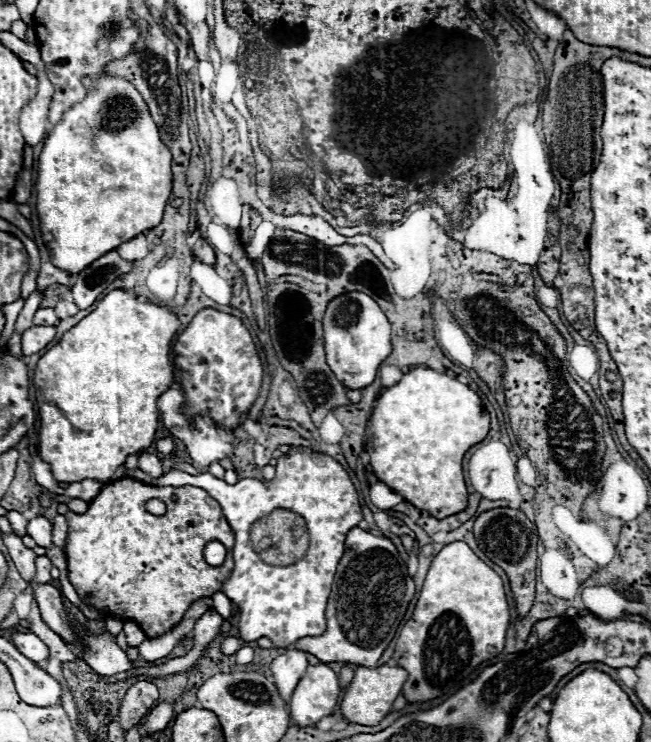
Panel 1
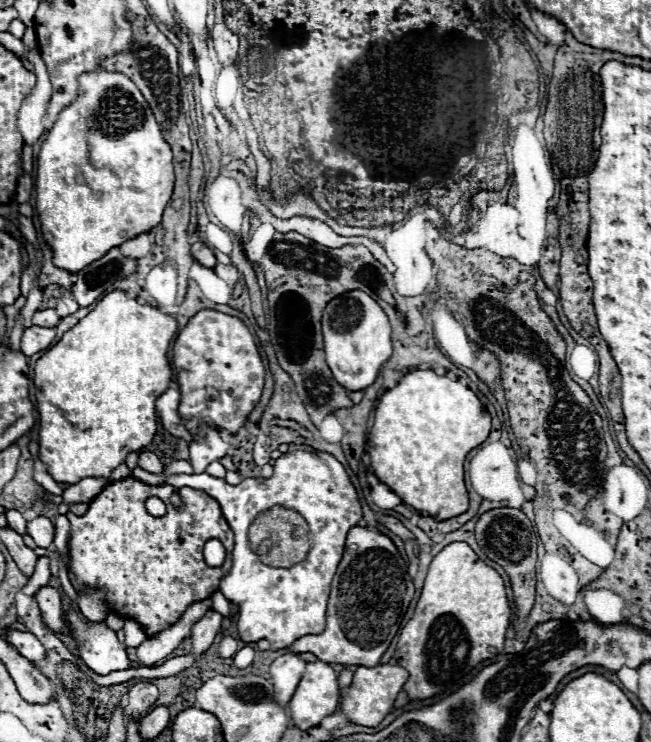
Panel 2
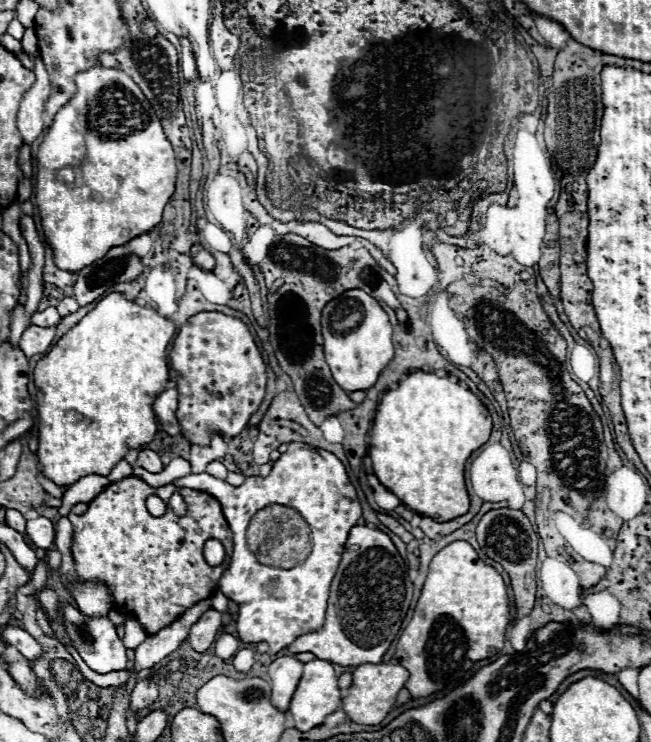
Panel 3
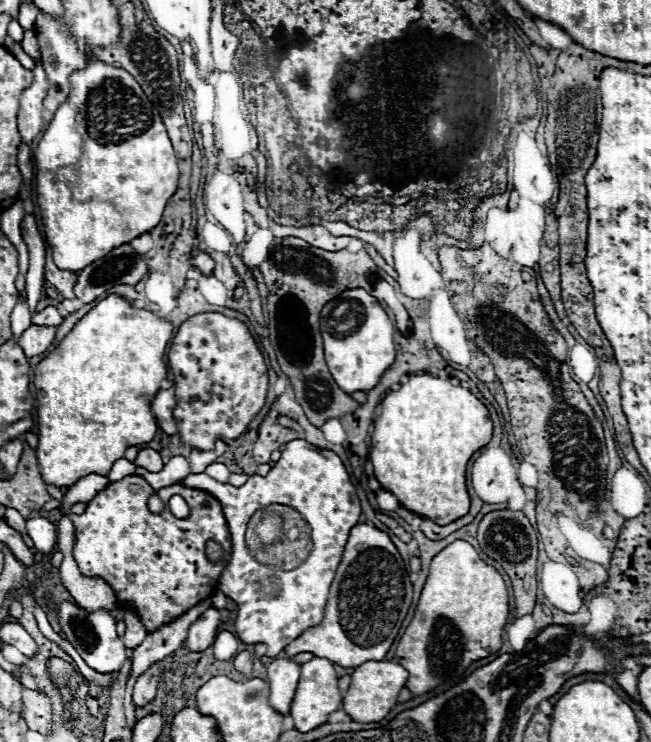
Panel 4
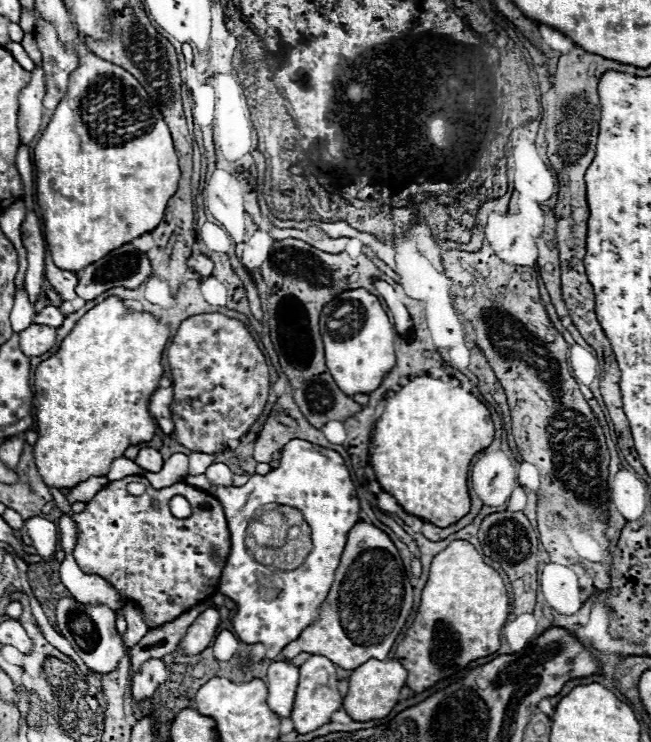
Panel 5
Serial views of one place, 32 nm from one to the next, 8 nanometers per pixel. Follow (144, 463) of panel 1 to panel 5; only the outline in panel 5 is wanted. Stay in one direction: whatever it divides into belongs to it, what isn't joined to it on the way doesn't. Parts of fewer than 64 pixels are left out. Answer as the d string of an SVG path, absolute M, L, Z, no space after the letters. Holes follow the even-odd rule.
M142 448L138 458L134 460L140 468L148 470L148 472L160 472L162 470L162 456L158 450L154 448Z

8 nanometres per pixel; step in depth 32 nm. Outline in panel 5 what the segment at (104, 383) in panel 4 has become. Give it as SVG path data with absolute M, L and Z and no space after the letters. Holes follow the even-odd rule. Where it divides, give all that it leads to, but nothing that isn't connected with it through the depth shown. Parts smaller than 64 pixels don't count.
M110 296L104 302L96 304L92 310L88 310L76 322L76 326L72 328L72 332L62 340L60 348L48 360L44 360L44 362L38 364L38 368L36 368L36 380L34 380L34 386L36 386L34 406L36 406L36 418L38 418L38 442L34 446L34 458L36 458L36 466L40 470L40 476L42 476L42 480L48 486L52 486L52 488L72 488L78 482L86 480L88 476L106 476L108 470L110 470L110 464L116 458L124 456L124 450L128 448L128 444L140 444L140 442L152 440L154 430L156 430L156 420L148 412L148 402L150 402L150 398L152 398L154 390L158 388L158 382L160 382L160 378L164 374L162 352L164 352L168 340L170 340L170 326L158 322L158 318L154 318L148 312L132 312L132 310L128 310L124 306L124 302L120 298Z

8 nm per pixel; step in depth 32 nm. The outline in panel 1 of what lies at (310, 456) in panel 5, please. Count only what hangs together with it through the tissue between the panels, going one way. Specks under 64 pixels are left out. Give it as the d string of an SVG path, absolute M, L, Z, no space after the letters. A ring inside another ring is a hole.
M290 448L290 454L278 458L276 476L268 482L244 478L238 484L226 484L222 478L202 472L190 476L182 470L170 470L152 482L154 486L200 486L224 508L224 516L236 532L234 570L224 582L222 592L240 606L240 638L246 642L262 636L270 638L274 648L286 648L300 638L320 636L326 632L326 600L332 588L336 566L344 554L346 534L362 522L358 492L346 470L326 454L308 448ZM284 508L306 520L310 544L306 554L290 566L270 566L254 552L250 544L250 528L256 520L272 510Z

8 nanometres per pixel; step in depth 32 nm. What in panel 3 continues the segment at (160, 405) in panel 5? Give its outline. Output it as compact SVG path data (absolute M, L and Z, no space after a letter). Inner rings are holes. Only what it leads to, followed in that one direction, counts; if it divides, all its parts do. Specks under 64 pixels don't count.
M174 388L164 390L154 402L154 412L156 412L162 428L168 434L180 434L182 432L180 422L176 418L176 408L178 408L178 392Z

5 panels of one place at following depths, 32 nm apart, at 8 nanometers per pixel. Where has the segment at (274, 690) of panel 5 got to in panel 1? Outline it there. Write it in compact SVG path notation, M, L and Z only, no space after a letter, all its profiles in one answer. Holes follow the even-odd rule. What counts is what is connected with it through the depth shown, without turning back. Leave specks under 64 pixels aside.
M288 648L286 654L278 656L272 664L272 676L274 676L274 684L280 692L280 696L284 700L288 700L296 688L296 684L300 682L302 674L306 672L308 660L306 660L306 652L298 650L298 648Z

